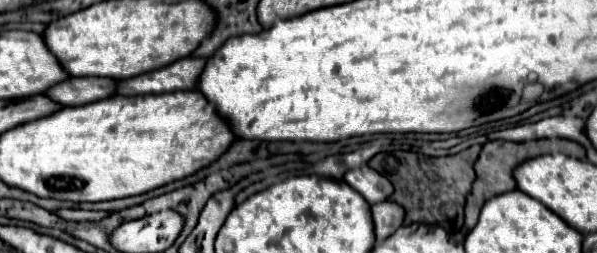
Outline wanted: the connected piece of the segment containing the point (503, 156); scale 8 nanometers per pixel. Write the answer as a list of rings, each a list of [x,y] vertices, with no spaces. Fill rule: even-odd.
[[[491,141],[483,147],[477,163],[475,163],[475,173],[477,173],[477,179],[473,183],[473,189],[471,193],[467,195],[467,203],[465,203],[465,227],[471,231],[475,225],[477,225],[477,219],[479,219],[479,211],[481,207],[485,205],[485,201],[489,201],[491,197],[499,195],[499,193],[507,193],[507,191],[513,191],[517,187],[515,179],[513,179],[513,169],[527,161],[529,157],[537,157],[545,153],[541,149],[541,141],[529,141],[529,143],[507,143],[507,141]]]

